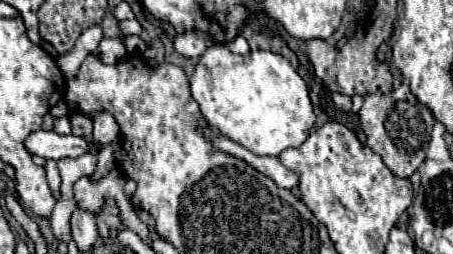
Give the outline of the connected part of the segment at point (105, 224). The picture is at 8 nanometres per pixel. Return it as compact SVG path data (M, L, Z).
M107 201L107 203L105 203L103 213L101 213L101 215L97 215L97 227L99 227L101 237L113 237L111 229L115 229L115 227L117 227L117 229L119 229L119 227L123 227L123 225L121 225L121 221L119 221L119 217L117 217L115 207L111 205L111 201Z

